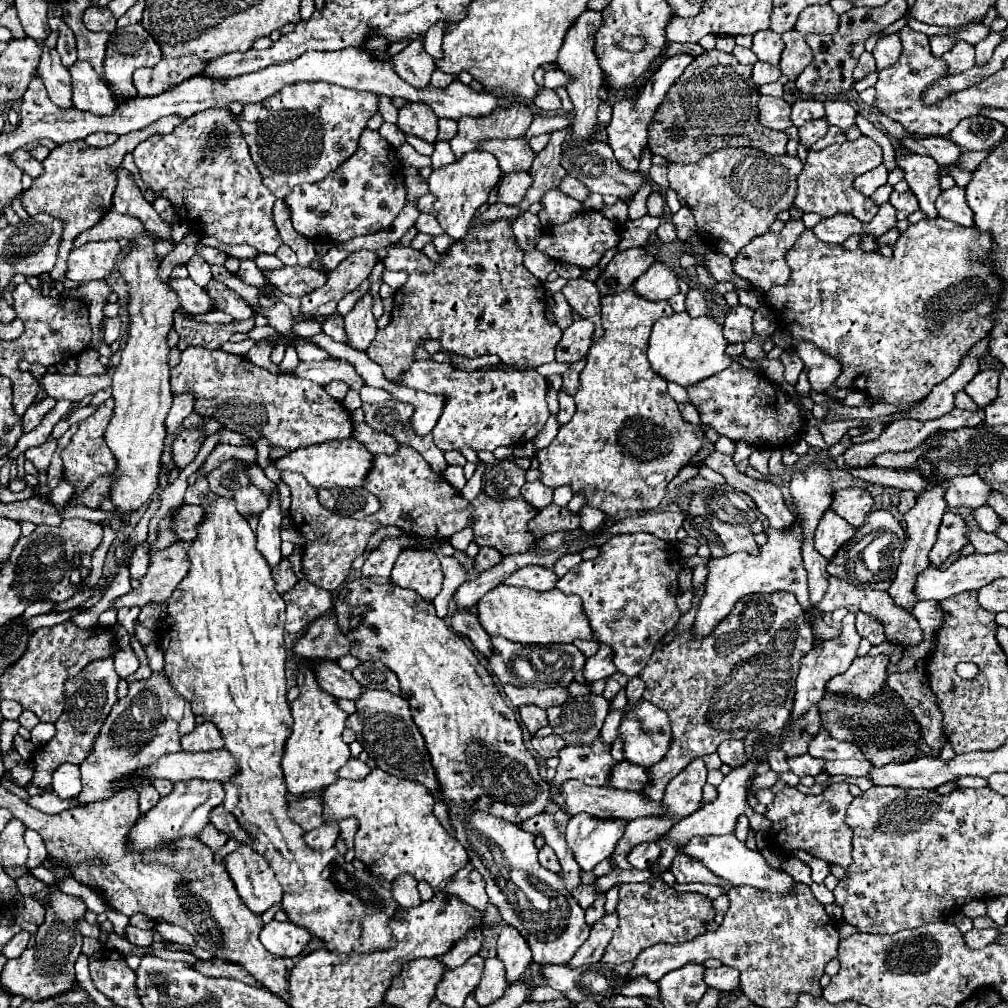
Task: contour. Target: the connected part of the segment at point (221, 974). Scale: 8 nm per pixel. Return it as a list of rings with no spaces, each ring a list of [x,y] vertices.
[[[199,960],[193,964],[193,970],[199,970],[203,976],[211,976],[211,978],[235,978],[241,980],[245,984],[251,986],[259,986],[259,982],[251,980],[249,974],[245,970],[239,970],[239,966],[231,964],[231,962],[223,962],[223,960]]]

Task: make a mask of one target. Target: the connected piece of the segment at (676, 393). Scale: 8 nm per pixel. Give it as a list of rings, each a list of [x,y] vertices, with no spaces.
[[[668,382],[668,392],[670,396],[677,402],[677,403],[690,403],[691,401],[689,400],[687,391],[685,388],[681,387],[680,385],[673,383],[673,382]]]

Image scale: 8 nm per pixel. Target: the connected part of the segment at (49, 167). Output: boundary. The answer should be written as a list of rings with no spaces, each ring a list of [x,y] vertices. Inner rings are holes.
[[[165,116],[159,122],[147,126],[145,130],[131,132],[125,136],[119,136],[119,140],[113,146],[107,148],[91,148],[85,140],[75,140],[61,144],[49,152],[49,156],[43,160],[43,174],[37,176],[29,190],[23,190],[21,204],[27,214],[35,216],[39,212],[51,214],[55,218],[63,218],[67,222],[67,230],[63,230],[63,246],[59,248],[59,258],[55,264],[55,270],[51,272],[51,278],[61,282],[65,288],[76,288],[79,282],[67,280],[67,258],[73,248],[73,240],[83,230],[95,226],[109,210],[111,210],[111,198],[115,190],[115,176],[111,174],[113,168],[121,166],[121,160],[127,152],[133,152],[133,148],[147,140],[153,134],[167,134],[175,126],[179,126],[185,118],[183,116]]]

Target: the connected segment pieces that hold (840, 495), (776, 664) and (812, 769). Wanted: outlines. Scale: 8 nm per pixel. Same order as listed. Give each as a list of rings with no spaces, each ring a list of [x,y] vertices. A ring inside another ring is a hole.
[[[865,488],[837,490],[831,508],[835,508],[835,512],[843,516],[851,526],[859,528],[873,508],[873,496]]]
[[[789,592],[771,594],[751,594],[741,598],[731,614],[719,622],[711,636],[703,640],[693,640],[685,630],[673,642],[657,646],[651,654],[641,678],[645,682],[643,698],[659,706],[669,714],[673,740],[661,762],[647,768],[649,782],[639,792],[649,802],[659,802],[663,790],[671,778],[675,778],[693,758],[701,758],[717,750],[723,740],[737,738],[743,740],[749,732],[767,730],[779,734],[783,722],[791,714],[791,702],[795,694],[795,678],[799,672],[801,656],[811,648],[813,634],[811,626],[803,618],[803,608]]]
[[[803,754],[799,758],[787,758],[787,762],[791,766],[791,772],[797,774],[799,778],[803,778],[803,776],[815,776],[827,764],[825,758],[813,758],[811,754]]]

